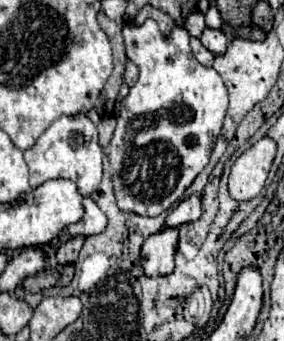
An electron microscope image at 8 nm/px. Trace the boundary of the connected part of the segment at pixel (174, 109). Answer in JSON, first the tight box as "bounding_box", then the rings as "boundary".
{"bounding_box":[108,19,228,217],"boundary":[[[152,19],[144,21],[142,25],[128,21],[122,27],[122,35],[126,55],[132,63],[136,63],[140,77],[122,101],[120,117],[108,145],[114,195],[122,211],[156,217],[162,211],[170,209],[176,201],[180,201],[196,175],[208,165],[212,147],[222,131],[222,119],[228,109],[228,91],[216,69],[204,67],[192,57],[190,33],[184,25],[174,25],[170,35],[166,37],[160,33],[156,21]]]}

